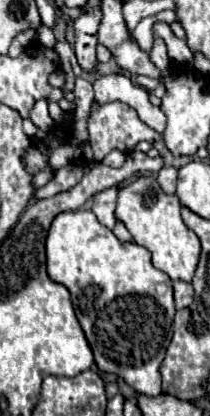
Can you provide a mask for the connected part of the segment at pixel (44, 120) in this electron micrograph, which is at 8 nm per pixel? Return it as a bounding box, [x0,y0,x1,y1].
[29,99,53,131]

